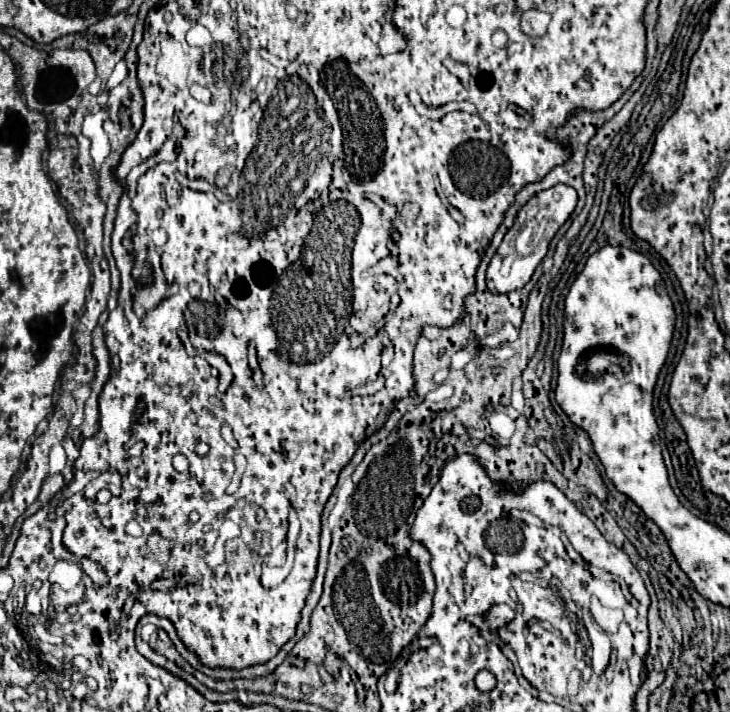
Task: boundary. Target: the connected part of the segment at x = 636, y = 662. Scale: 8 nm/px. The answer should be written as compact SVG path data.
M638 655L632 656L628 661L630 679L633 685L640 687L643 683L644 661Z

